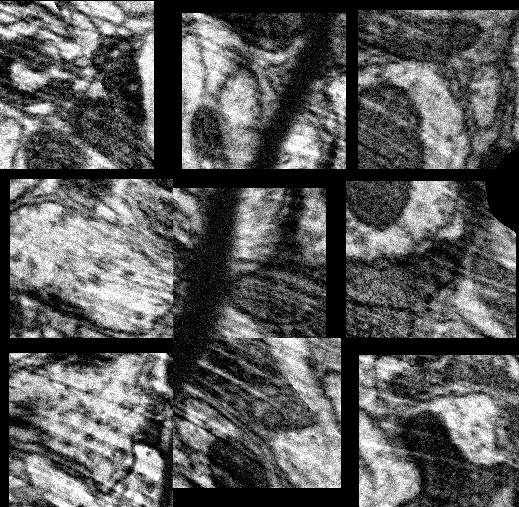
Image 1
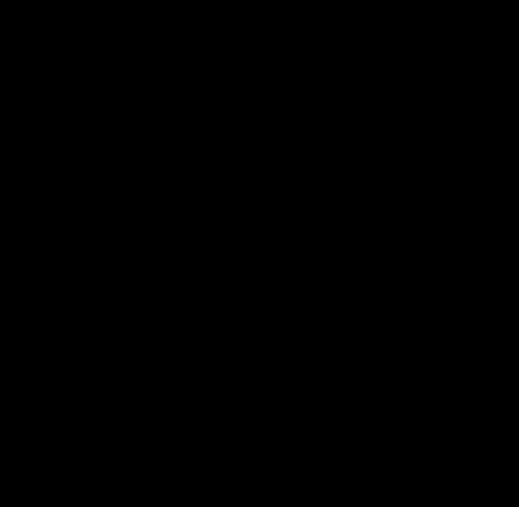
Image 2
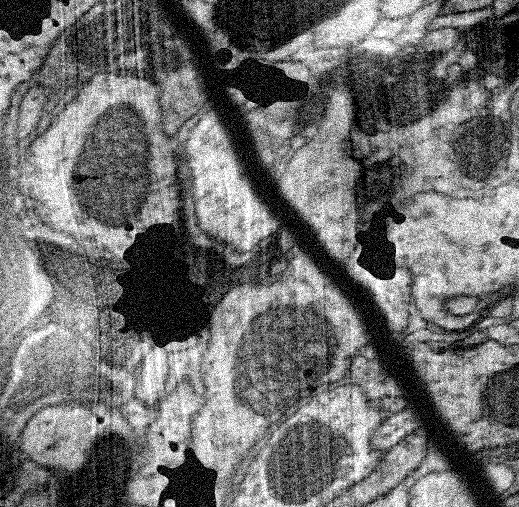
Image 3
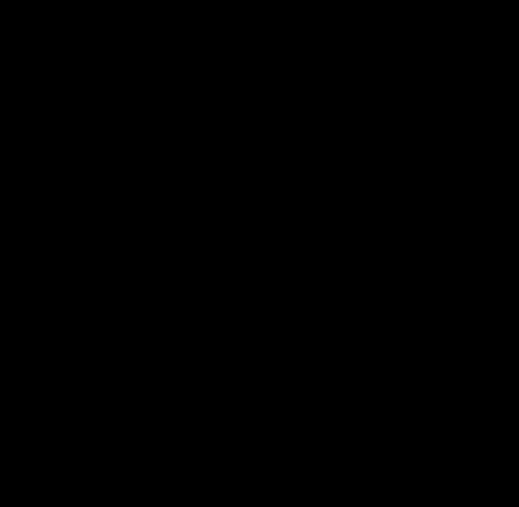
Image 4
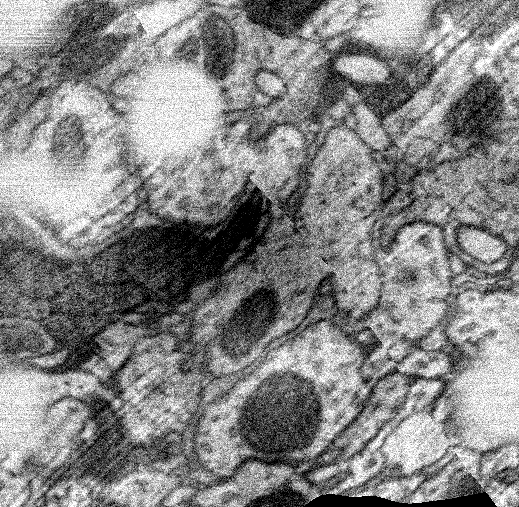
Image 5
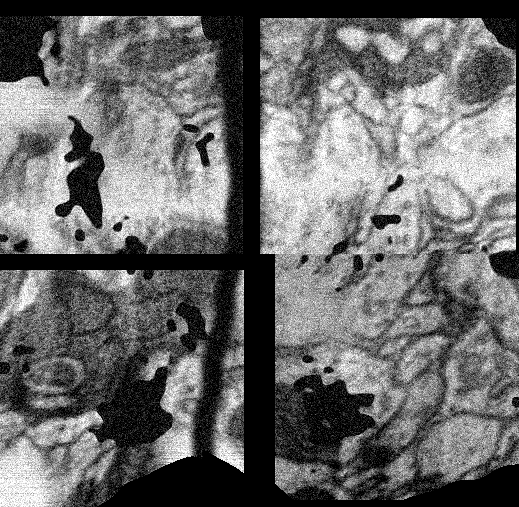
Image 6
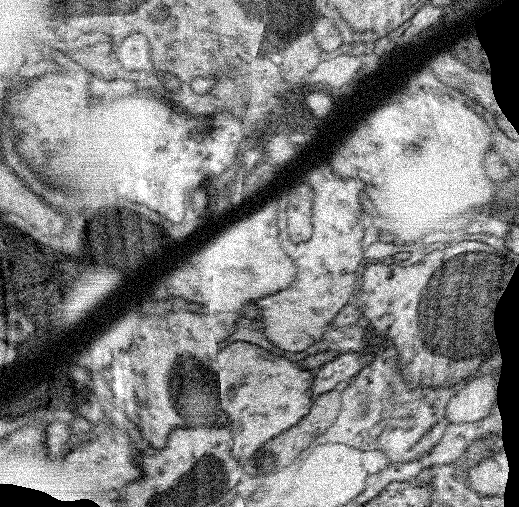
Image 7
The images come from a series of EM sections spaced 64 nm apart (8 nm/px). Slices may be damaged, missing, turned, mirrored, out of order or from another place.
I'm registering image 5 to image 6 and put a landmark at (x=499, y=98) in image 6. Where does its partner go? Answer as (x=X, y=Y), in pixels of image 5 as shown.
(x=492, y=134)

